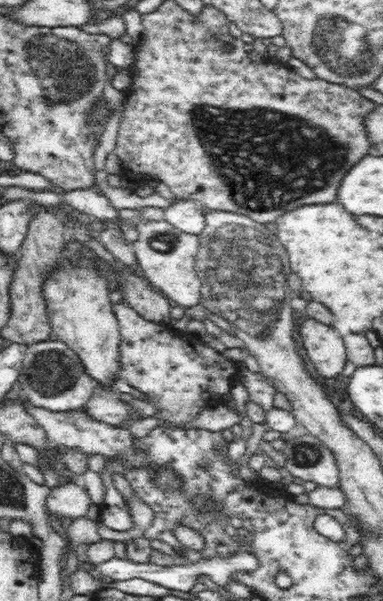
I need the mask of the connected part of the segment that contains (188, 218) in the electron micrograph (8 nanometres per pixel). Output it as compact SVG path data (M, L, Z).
M176 199L163 210L163 219L186 233L200 234L204 229L205 214L199 202Z

